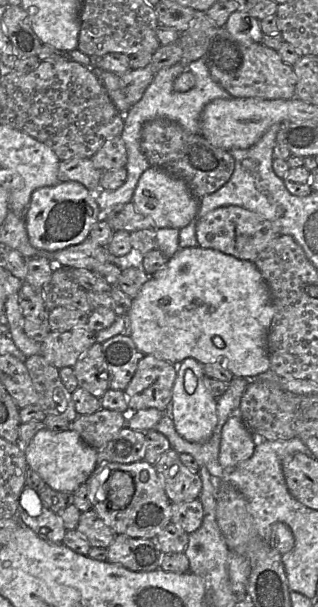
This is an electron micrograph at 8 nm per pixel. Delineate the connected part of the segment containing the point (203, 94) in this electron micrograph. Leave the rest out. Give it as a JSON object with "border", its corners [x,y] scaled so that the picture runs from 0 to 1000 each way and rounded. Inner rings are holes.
{"border":[[[642,94],[601,102],[588,110],[563,102],[500,115],[456,147],[440,165],[412,175],[406,183],[390,189],[390,209],[377,226],[399,249],[396,298],[362,313],[318,311],[286,315],[286,318],[296,318],[296,326],[318,349],[327,353],[349,348],[371,336],[412,333],[440,290],[472,275],[443,245],[443,213],[453,203],[491,194],[522,194],[557,201],[597,219],[632,221],[632,189],[638,180],[654,170],[682,161],[726,163],[733,160],[670,132]],[[585,114],[613,125],[613,142],[582,152],[553,152],[544,147],[547,133]]]}

